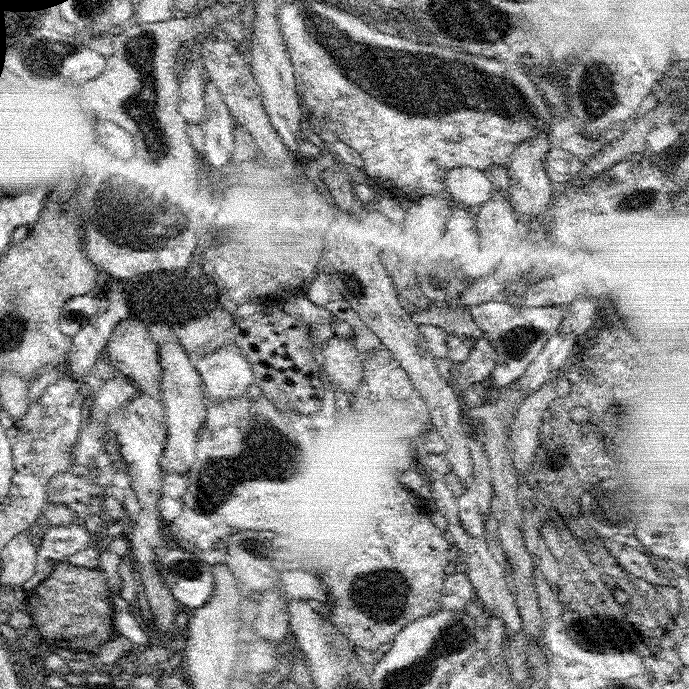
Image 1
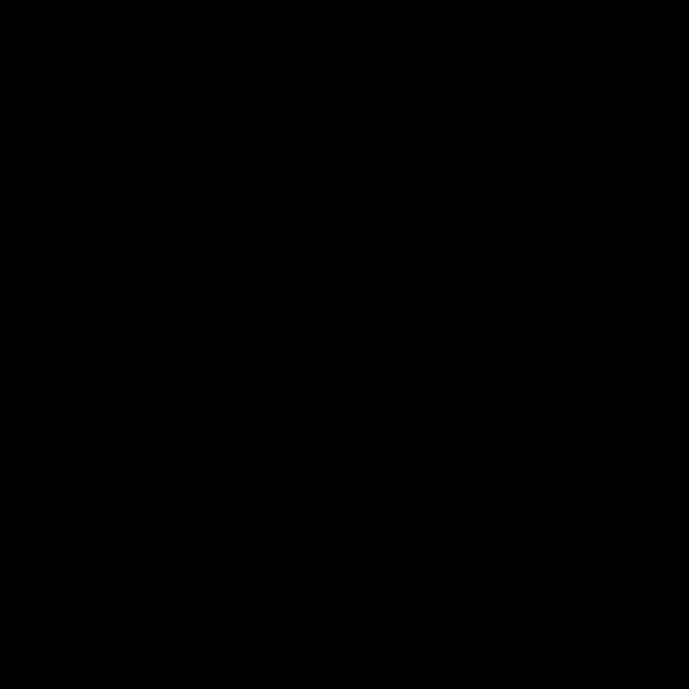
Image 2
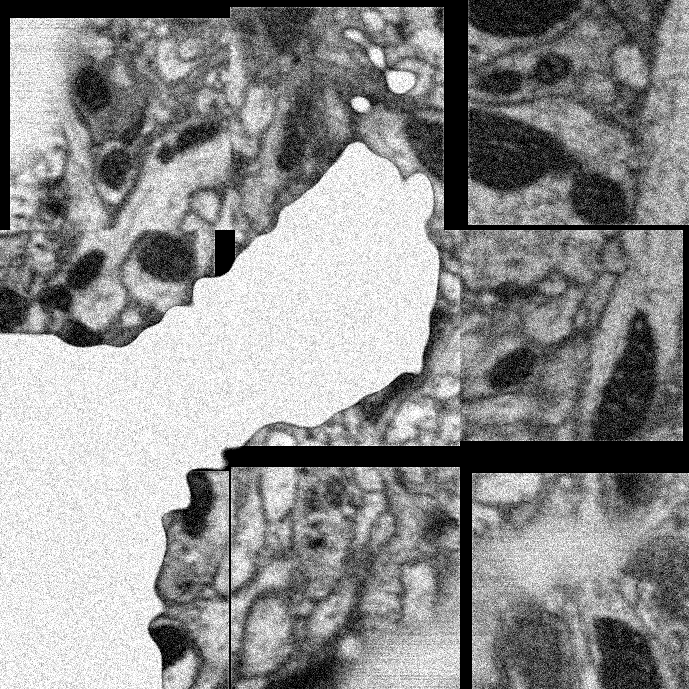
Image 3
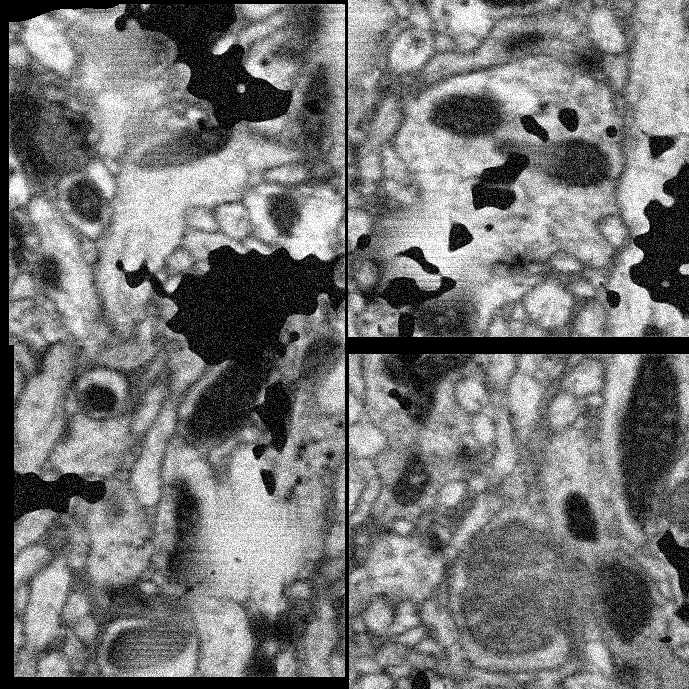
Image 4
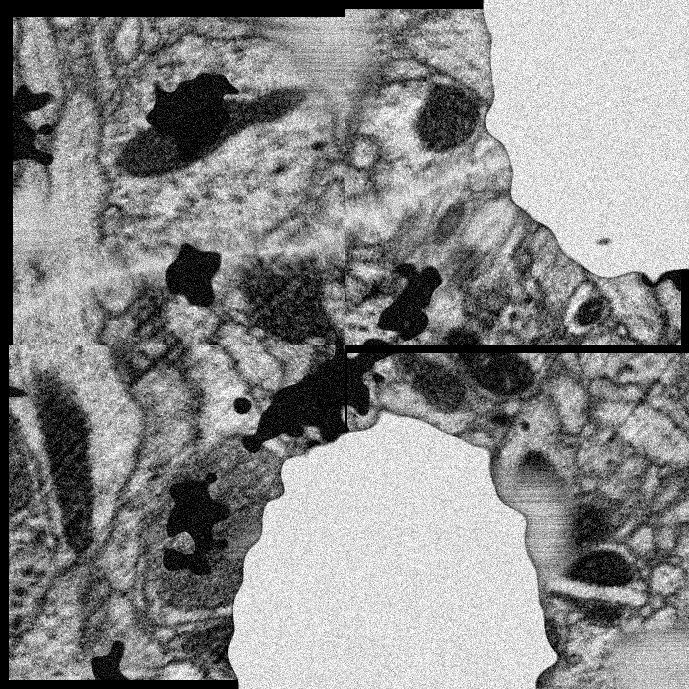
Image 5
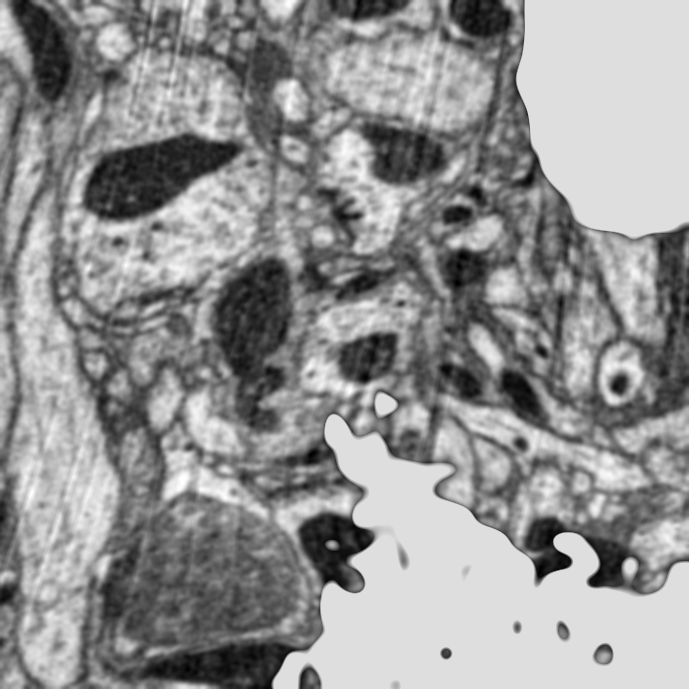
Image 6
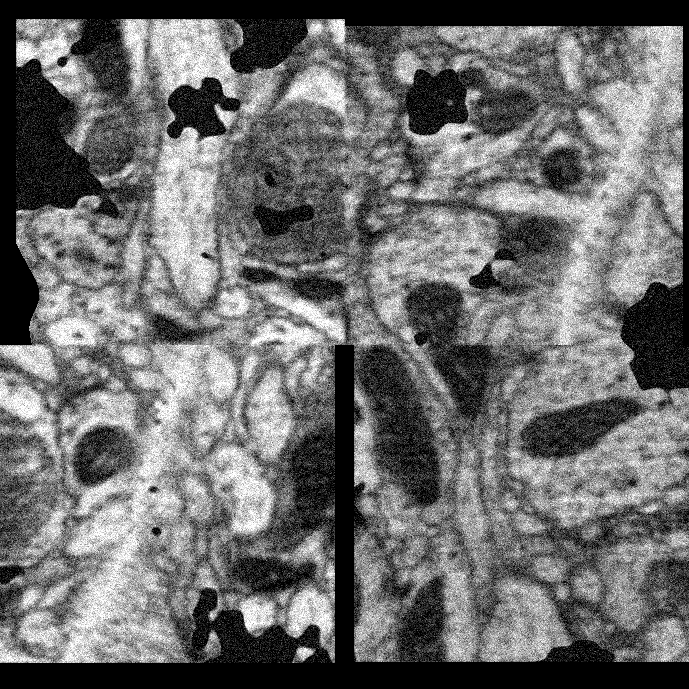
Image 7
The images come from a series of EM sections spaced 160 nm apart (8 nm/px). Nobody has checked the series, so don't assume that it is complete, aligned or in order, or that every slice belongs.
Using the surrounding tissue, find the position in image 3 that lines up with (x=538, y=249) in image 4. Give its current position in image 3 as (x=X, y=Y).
(x=534, y=284)

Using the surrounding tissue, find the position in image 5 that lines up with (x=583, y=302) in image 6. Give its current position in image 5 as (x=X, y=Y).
(x=559, y=269)

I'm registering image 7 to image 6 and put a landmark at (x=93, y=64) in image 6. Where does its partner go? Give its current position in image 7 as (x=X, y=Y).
(x=498, y=347)

